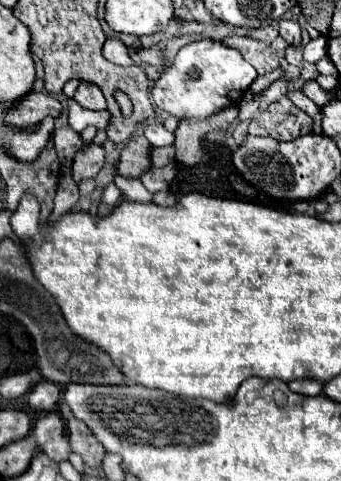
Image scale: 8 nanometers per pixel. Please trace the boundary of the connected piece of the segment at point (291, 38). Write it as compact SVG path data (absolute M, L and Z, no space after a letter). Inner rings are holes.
M281 20L279 22L279 34L291 46L297 46L301 42L301 26L297 24L297 20Z

